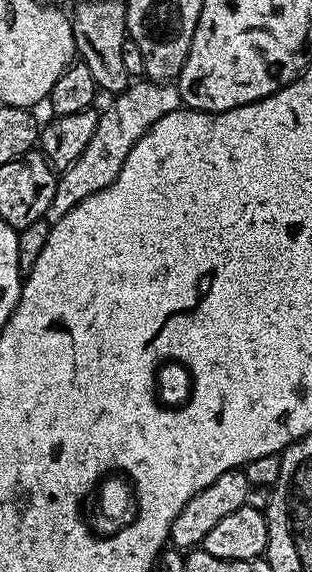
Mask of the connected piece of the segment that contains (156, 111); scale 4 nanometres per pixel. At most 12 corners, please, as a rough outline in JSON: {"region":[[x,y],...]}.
{"region":[[135,81],[99,111],[59,175],[48,223],[113,185],[129,149],[183,107],[174,82]]}

